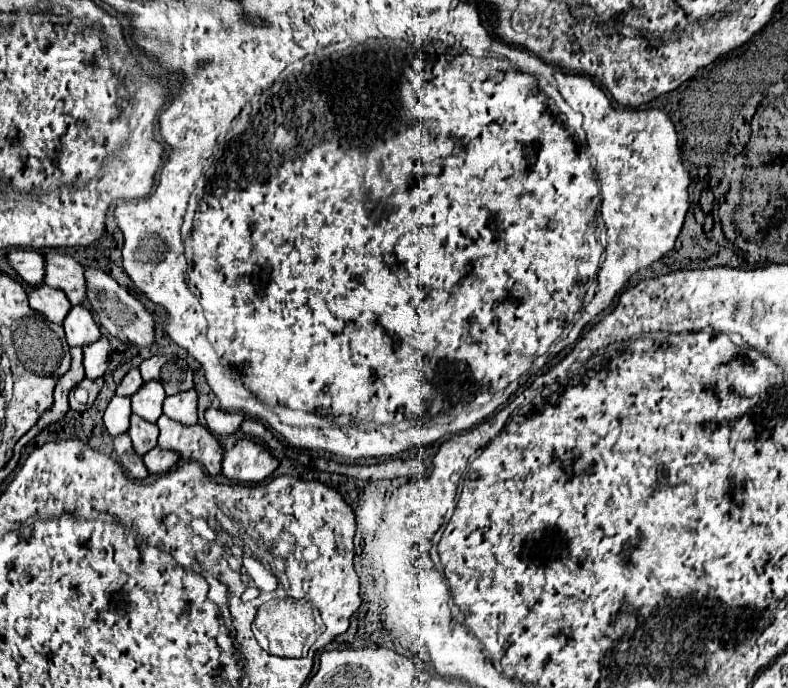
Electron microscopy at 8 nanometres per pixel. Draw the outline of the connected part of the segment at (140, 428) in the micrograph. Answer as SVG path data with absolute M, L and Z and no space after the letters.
M132 415L132 417L130 417L128 435L132 437L132 443L134 443L136 453L142 457L146 451L150 451L152 447L156 447L158 427L156 427L154 423L144 421L144 419L138 417L138 415Z

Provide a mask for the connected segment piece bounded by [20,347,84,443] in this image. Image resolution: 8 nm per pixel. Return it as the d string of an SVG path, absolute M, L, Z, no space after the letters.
M72 347L70 353L72 353L72 367L70 367L70 371L68 371L66 375L60 377L60 381L58 381L58 385L56 385L56 389L54 389L54 405L52 405L50 413L46 413L46 417L42 417L42 421L38 421L38 425L34 425L34 427L20 439L20 443L28 443L30 439L34 439L42 429L46 429L48 425L60 421L60 419L66 415L66 411L70 409L70 407L68 407L68 395L70 395L70 391L84 379L82 349Z

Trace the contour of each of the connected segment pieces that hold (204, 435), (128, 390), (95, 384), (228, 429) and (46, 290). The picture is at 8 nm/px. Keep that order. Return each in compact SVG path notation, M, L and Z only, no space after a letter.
M162 415L160 417L160 449L174 451L182 459L198 461L210 475L220 473L222 447L218 445L216 437L200 423L188 427Z
M132 369L124 379L122 379L122 383L118 385L118 389L116 389L116 395L128 395L128 397L132 397L134 393L138 393L138 389L144 385L144 381L142 381L142 377L140 377L140 371L138 369Z
M98 377L98 379L94 379L94 381L88 381L88 379L84 379L82 383L80 383L80 387L84 387L86 391L88 391L88 403L86 405L78 405L78 407L74 407L74 409L78 409L78 411L82 411L82 409L90 409L92 405L94 405L94 401L96 401L96 397L98 397L98 393L102 391L102 387L104 387L104 379L102 377Z
M210 407L204 417L206 417L208 429L216 435L232 435L244 421L240 413L230 413L230 411L214 409L214 407Z
M48 285L36 287L28 295L28 299L30 299L30 307L34 311L42 313L52 323L62 323L64 317L68 315L68 311L72 309L66 293L62 293L62 289L52 289Z

